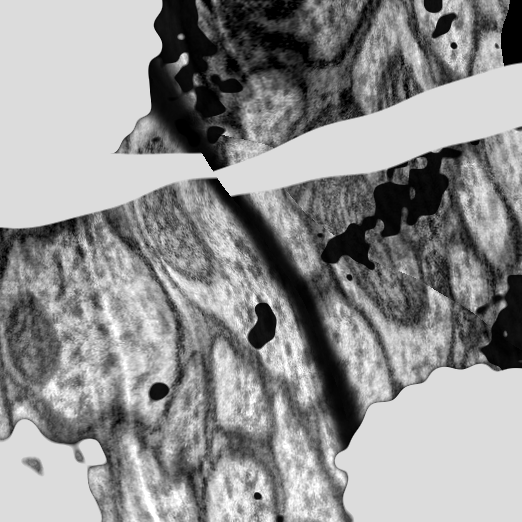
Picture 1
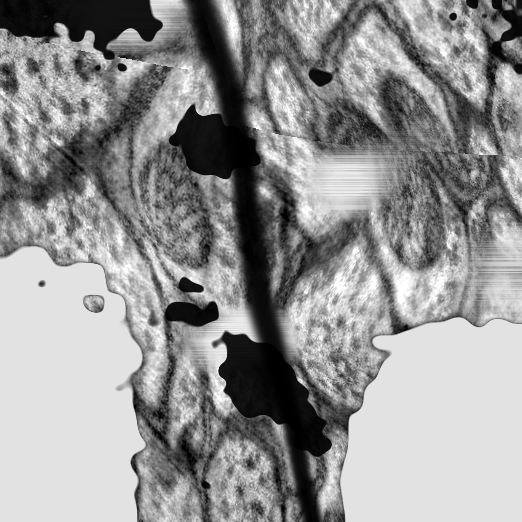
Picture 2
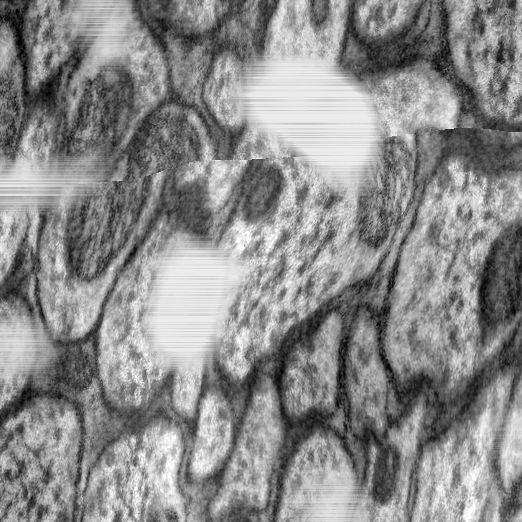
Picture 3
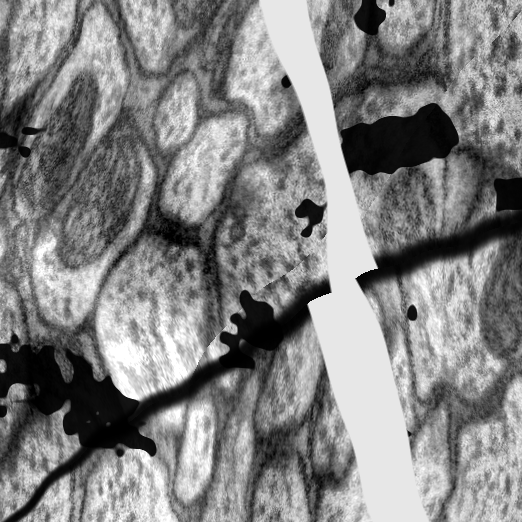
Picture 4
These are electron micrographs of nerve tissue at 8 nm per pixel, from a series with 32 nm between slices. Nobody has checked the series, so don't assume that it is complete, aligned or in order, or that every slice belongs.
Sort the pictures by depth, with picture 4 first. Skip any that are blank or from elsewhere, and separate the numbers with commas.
4, 1, 2, 3

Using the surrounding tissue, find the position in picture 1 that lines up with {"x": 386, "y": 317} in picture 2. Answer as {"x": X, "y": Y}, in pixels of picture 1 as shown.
{"x": 383, "y": 367}

